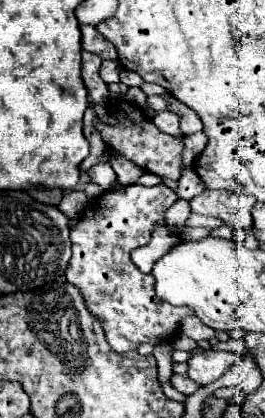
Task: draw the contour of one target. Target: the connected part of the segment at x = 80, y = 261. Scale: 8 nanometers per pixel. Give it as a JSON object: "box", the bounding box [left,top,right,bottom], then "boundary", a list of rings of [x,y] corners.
{"box":[66,184,194,354],"boundary":[[[130,184],[114,188],[90,200],[80,222],[72,228],[72,258],[68,262],[66,280],[80,288],[86,308],[104,322],[108,344],[124,354],[138,350],[140,344],[172,342],[180,330],[180,322],[192,316],[194,310],[186,306],[172,306],[156,296],[154,278],[142,274],[130,260],[132,250],[150,242],[156,220],[164,222],[164,212],[178,200],[166,184],[142,186]]]}

